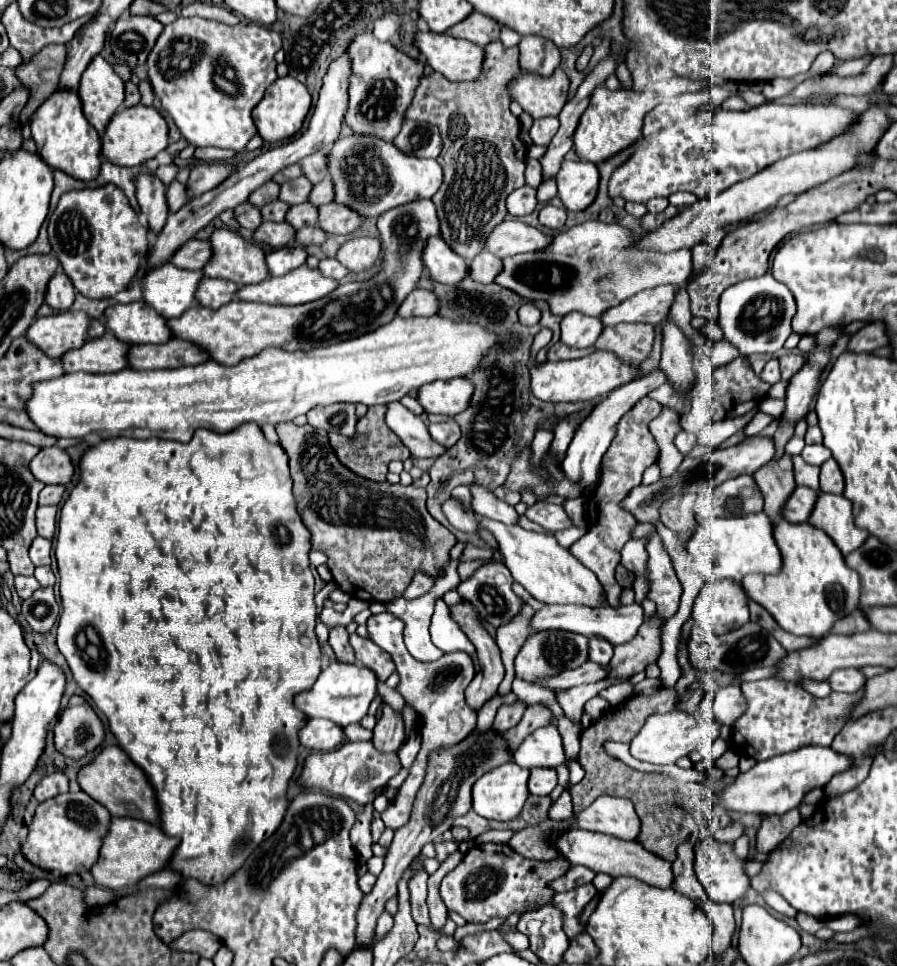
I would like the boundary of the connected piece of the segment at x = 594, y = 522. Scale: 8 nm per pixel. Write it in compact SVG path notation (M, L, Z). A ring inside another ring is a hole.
M644 396L638 404L634 404L632 410L628 410L618 420L614 442L606 450L606 460L602 460L600 484L596 486L592 498L588 500L588 514L590 514L588 532L568 548L572 556L576 556L584 566L588 566L598 576L598 580L608 592L608 604L614 608L618 608L618 596L622 590L622 586L614 580L614 570L620 564L620 550L628 540L632 540L632 528L636 526L630 514L626 514L624 510L618 510L618 502L628 494L628 490L632 490L642 482L644 470L650 464L654 464L660 456L660 448L648 424L652 418L656 418L662 412L662 408L664 406L660 402Z

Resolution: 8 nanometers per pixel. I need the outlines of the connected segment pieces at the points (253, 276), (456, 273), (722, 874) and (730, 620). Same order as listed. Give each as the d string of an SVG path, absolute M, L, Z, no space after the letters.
M220 228L210 236L212 256L204 266L204 276L226 278L240 286L262 282L268 278L264 264L264 248L244 240L238 232Z
M432 236L422 252L422 262L428 274L442 284L460 282L466 276L466 260L454 254L454 250L444 242L442 236Z
M708 836L704 842L700 842L694 850L694 872L698 882L704 886L706 894L714 900L714 902L736 902L738 898L742 898L748 892L748 876L744 874L742 868L742 860L738 860L732 854L732 844L720 844L714 840L714 836Z
M710 582L710 584L704 584L700 594L694 600L692 618L698 624L702 624L706 630L714 632L714 634L728 634L728 632L744 626L750 618L748 618L746 594L744 594L742 586L734 586L732 582Z

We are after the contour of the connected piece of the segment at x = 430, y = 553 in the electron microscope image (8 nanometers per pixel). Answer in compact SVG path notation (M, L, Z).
M282 422L276 424L276 432L280 436L280 444L290 456L294 496L302 520L312 532L312 550L320 550L328 556L328 568L342 592L366 602L390 602L390 598L404 594L404 588L410 584L410 578L416 570L424 570L436 576L438 568L442 568L450 560L448 552L454 546L456 538L428 514L424 488L374 482L354 474L338 460L324 430L318 432L308 424L296 426L292 422Z

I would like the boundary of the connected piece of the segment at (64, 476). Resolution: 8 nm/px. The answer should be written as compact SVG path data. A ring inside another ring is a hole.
M56 446L42 448L28 466L34 478L44 484L68 484L74 474L68 454Z

